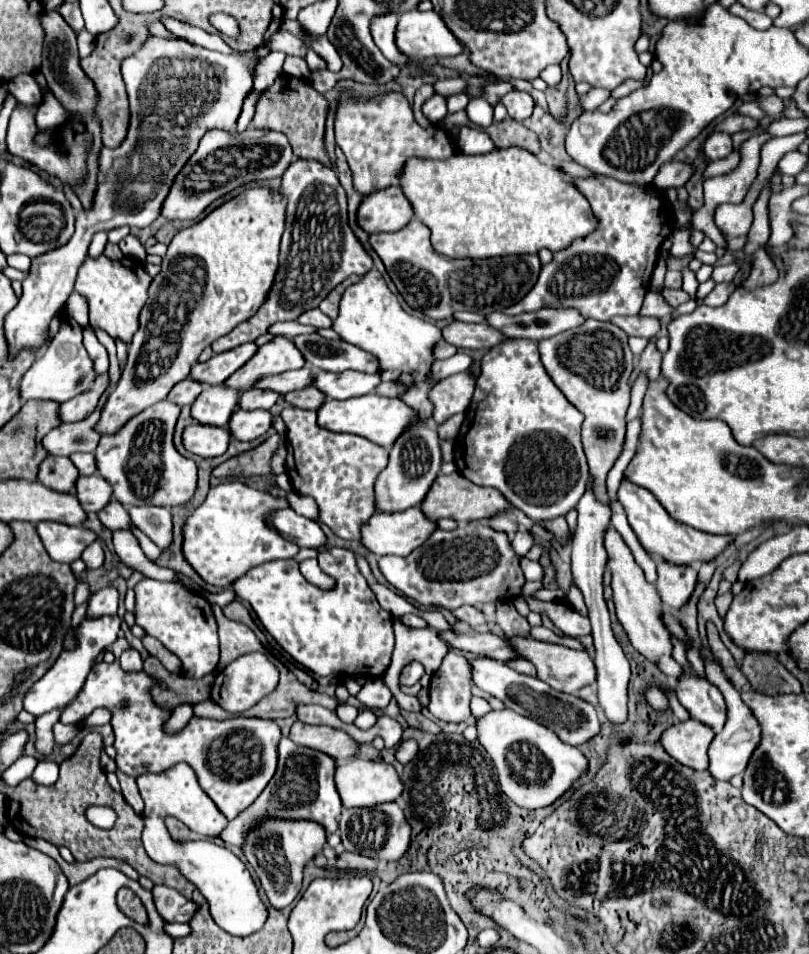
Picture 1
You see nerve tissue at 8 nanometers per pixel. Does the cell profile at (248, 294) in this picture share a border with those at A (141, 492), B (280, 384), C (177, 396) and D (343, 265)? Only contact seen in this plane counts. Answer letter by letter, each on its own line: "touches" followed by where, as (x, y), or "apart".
A: touches (133, 416)
B: apart
C: touches (175, 385)
D: touches (275, 273)

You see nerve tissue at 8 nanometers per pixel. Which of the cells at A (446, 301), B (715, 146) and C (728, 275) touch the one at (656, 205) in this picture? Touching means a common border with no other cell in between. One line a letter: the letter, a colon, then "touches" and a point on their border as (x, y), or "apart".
A: touches (528, 292)
B: apart
C: apart

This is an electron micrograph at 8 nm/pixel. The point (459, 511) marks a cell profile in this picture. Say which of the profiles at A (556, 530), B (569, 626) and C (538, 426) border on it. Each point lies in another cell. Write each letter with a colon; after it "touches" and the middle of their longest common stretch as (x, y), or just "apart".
A: apart
B: apart
C: touches (485, 486)

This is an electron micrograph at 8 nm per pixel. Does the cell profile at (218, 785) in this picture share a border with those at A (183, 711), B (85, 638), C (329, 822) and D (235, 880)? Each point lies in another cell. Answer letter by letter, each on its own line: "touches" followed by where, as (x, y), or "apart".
A: touches (176, 732)
B: touches (81, 687)
C: touches (267, 783)
D: touches (197, 782)

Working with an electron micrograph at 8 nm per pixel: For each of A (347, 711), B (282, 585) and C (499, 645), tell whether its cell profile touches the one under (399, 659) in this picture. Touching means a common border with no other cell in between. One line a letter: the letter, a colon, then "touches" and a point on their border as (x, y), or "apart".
A: apart
B: touches (392, 648)
C: touches (442, 639)

